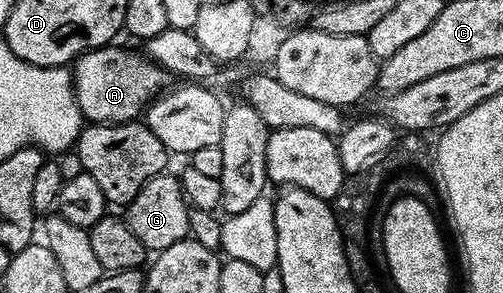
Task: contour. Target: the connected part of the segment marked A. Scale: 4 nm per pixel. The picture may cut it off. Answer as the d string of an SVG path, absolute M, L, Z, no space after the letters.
M105 45L87 50L75 60L72 71L72 85L76 93L76 103L80 106L81 116L92 125L128 125L135 115L143 116L146 108L165 86L166 73L143 54L123 51L117 45Z

